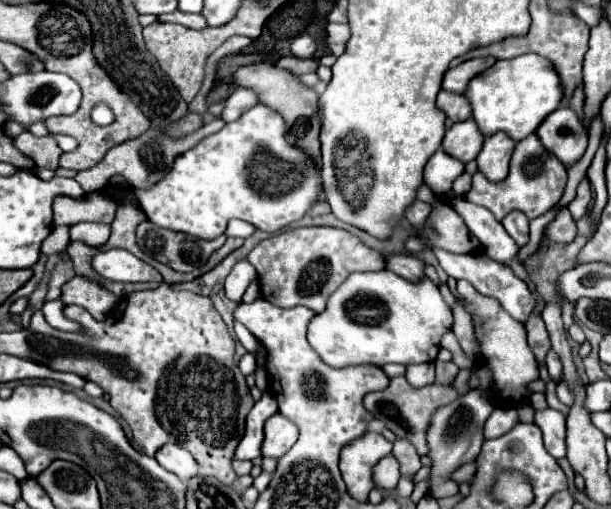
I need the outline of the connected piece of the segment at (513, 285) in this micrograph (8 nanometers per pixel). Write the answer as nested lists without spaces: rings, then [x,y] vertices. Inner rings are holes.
[[[433,248],[433,252],[435,252],[435,256],[437,256],[441,268],[443,268],[451,278],[455,278],[455,280],[461,280],[461,278],[463,278],[463,280],[469,280],[481,294],[499,300],[499,304],[501,304],[513,318],[517,318],[517,320],[523,322],[523,324],[527,322],[529,314],[531,314],[533,308],[535,308],[535,298],[533,298],[529,286],[527,286],[521,278],[517,278],[509,266],[495,262],[495,260],[491,260],[489,256],[485,256],[485,254],[453,254],[453,252],[447,252],[447,250],[441,250],[441,248]]]

